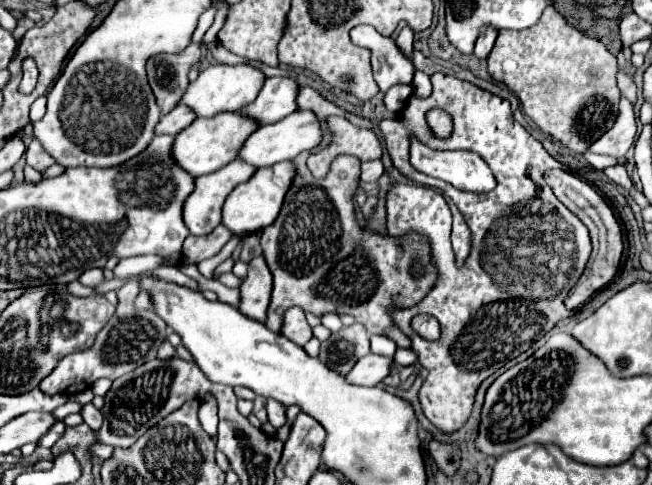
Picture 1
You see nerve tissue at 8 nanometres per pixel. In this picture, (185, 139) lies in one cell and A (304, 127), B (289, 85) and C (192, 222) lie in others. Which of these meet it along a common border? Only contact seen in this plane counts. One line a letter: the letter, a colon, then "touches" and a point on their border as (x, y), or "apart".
A: touches (246, 140)
B: touches (250, 116)
C: touches (217, 168)

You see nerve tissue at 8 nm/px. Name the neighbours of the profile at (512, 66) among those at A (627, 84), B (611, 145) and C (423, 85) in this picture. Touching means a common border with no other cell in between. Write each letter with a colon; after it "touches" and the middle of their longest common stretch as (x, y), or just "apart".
A: touches (616, 82)
B: touches (610, 127)
C: apart

